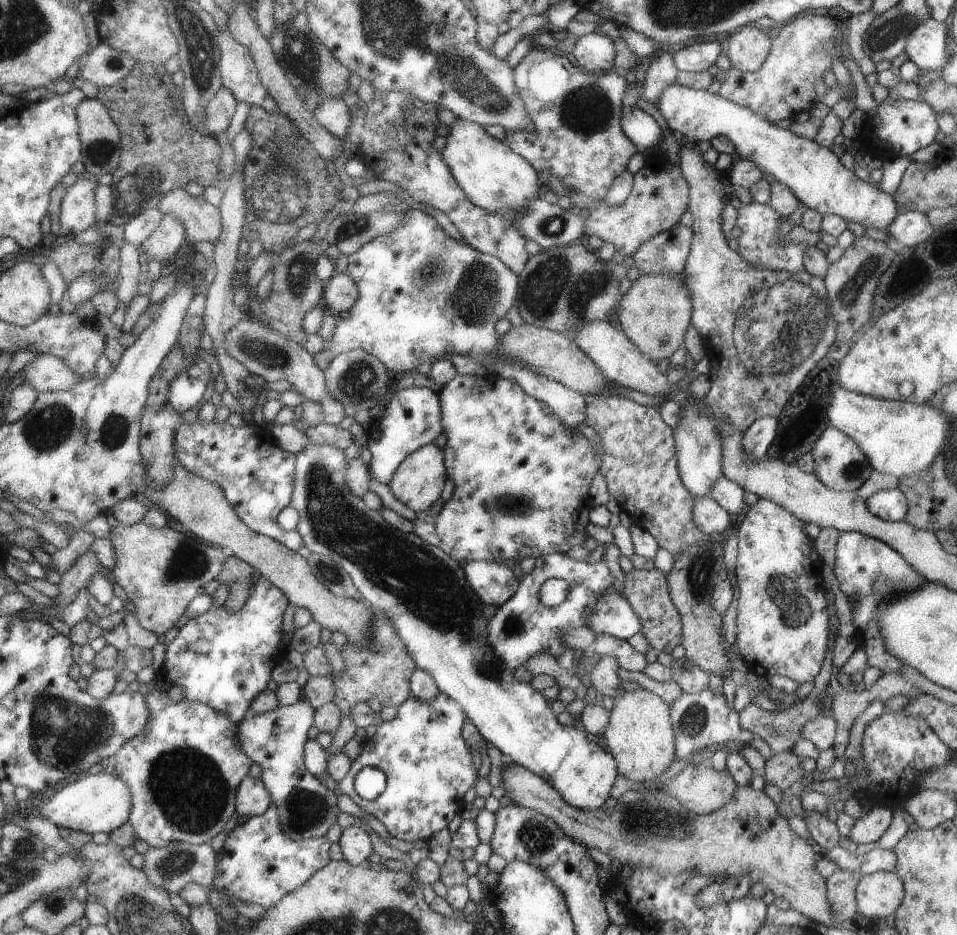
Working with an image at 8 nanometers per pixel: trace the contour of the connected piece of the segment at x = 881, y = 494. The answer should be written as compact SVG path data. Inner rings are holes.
M898 488L879 490L865 501L868 510L878 518L888 521L904 521L906 518L909 504Z

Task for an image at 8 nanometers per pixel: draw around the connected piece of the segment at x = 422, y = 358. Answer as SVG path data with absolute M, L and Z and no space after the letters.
M408 209L403 211L405 221L396 227L392 232L388 234L382 234L382 236L376 237L374 240L367 242L360 250L354 251L348 257L348 266L346 273L352 278L353 282L357 286L358 298L355 303L349 308L349 316L347 319L336 318L334 335L330 341L323 341L323 350L329 350L333 356L337 354L351 351L354 349L362 349L369 352L372 356L379 358L384 366L390 371L391 375L398 374L399 372L416 372L416 368L420 364L426 364L426 362L433 362L434 360L440 361L440 358L446 359L446 356L450 354L460 354L460 356L468 356L472 360L476 360L486 370L486 374L498 375L501 379L510 379L514 381L520 388L531 397L536 400L544 401L553 413L557 414L557 417L561 420L561 423L565 427L577 429L579 424L585 423L585 395L570 390L567 386L564 386L561 382L555 381L554 379L548 378L547 376L541 375L530 367L525 367L516 361L511 361L508 357L498 357L489 361L484 357L488 357L493 354L493 351L497 350L501 336L496 331L494 324L500 318L504 318L508 314L508 310L515 306L515 300L519 289L519 278L515 272L512 272L498 257L489 255L488 253L480 252L479 250L473 249L468 243L458 241L450 237L440 225L435 221L432 215L419 211L418 209Z

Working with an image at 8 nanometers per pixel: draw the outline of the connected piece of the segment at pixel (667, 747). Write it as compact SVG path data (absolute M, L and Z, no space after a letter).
M646 689L626 691L609 712L609 725L603 732L608 750L617 762L617 773L632 782L650 782L670 768L675 760L675 734L670 706Z

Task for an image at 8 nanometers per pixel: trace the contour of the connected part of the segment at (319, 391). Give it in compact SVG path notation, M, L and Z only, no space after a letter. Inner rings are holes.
M243 318L225 334L225 347L252 374L261 376L266 381L286 380L304 400L319 404L324 415L324 423L338 425L347 417L344 413L345 406L328 390L324 371L316 365L314 356L308 353L304 346L293 343L280 333L271 331L250 318Z

